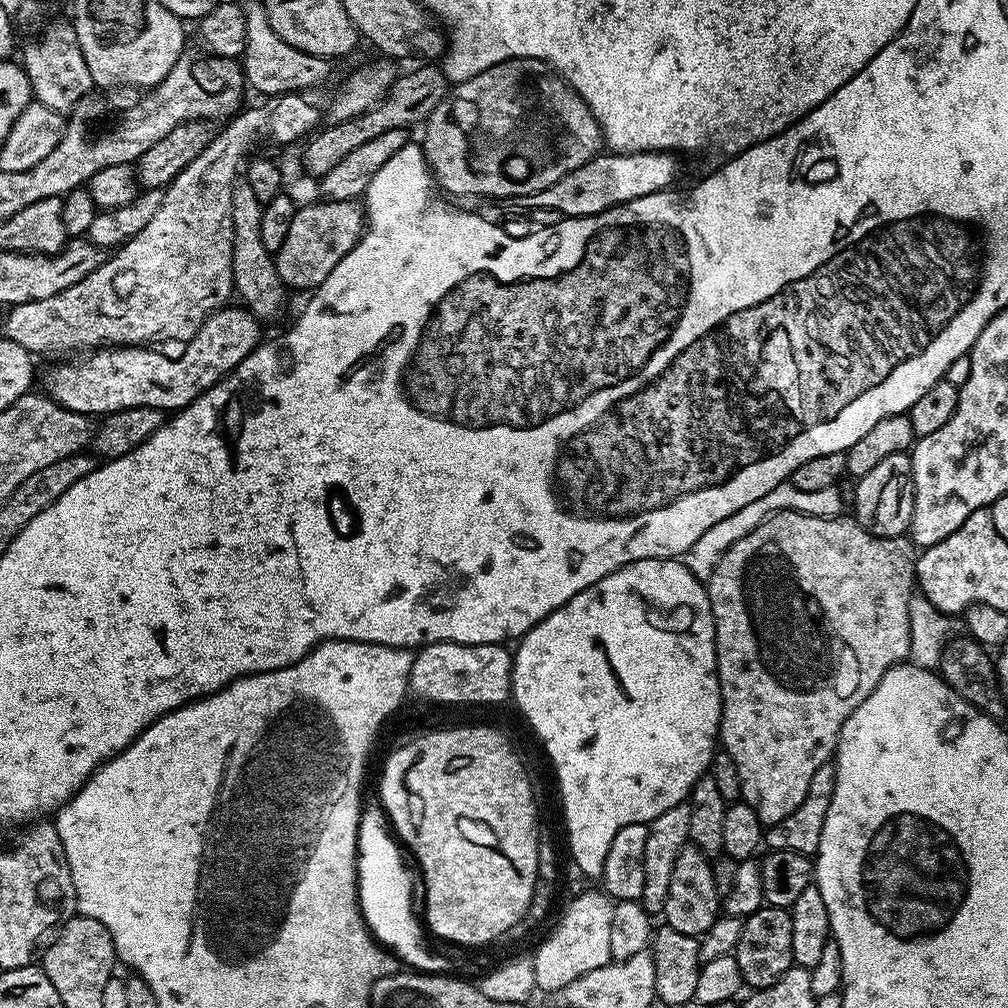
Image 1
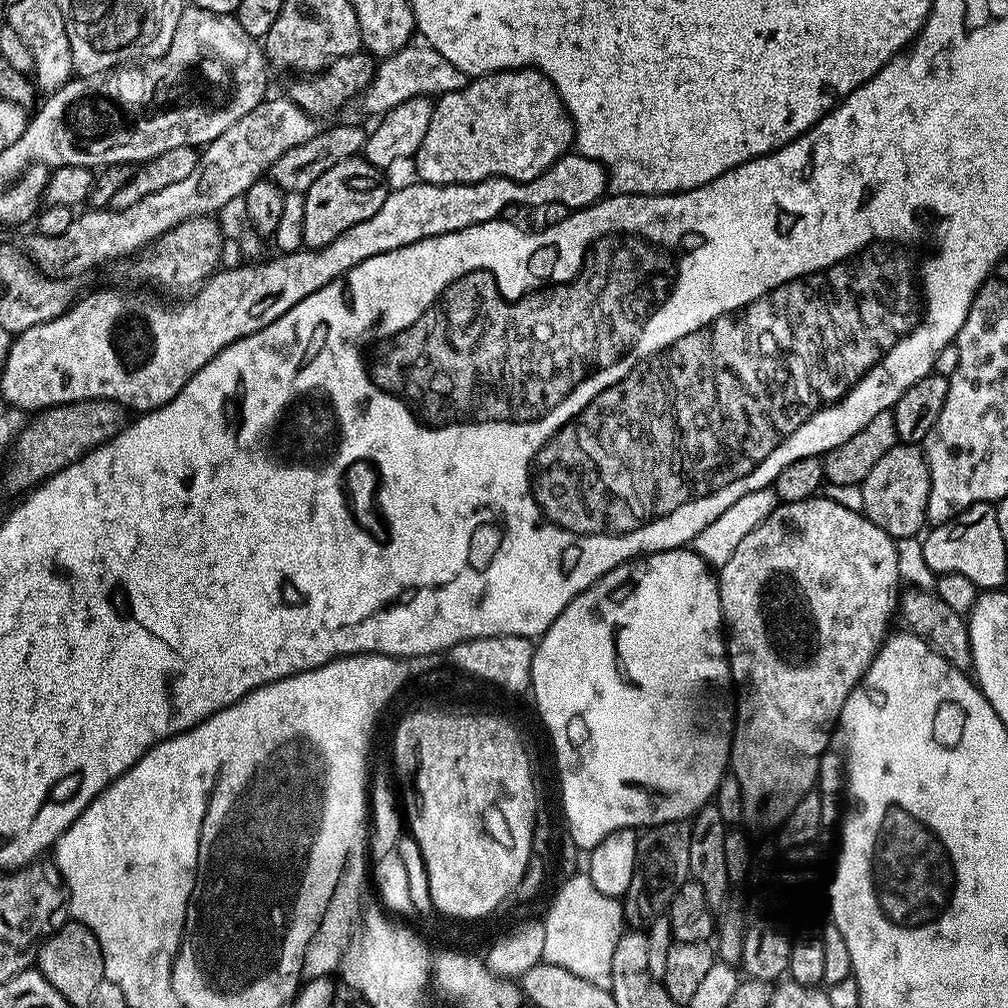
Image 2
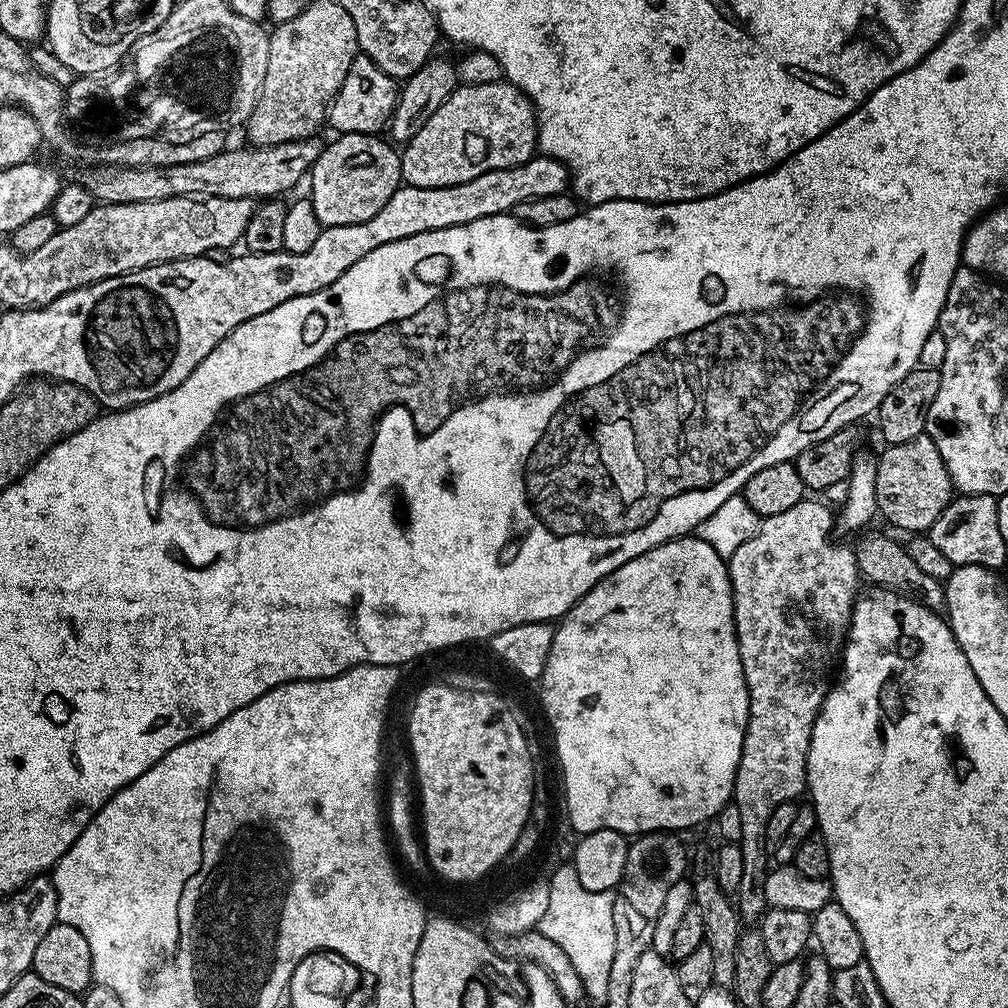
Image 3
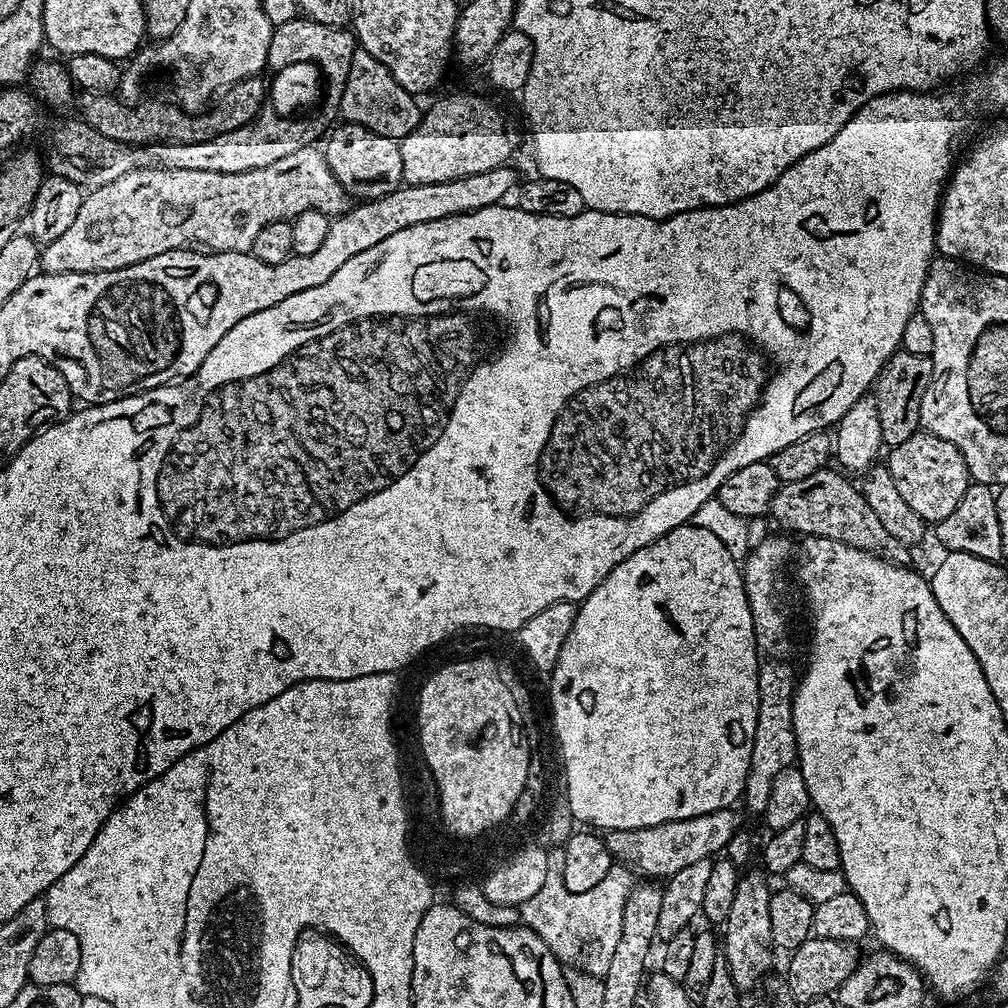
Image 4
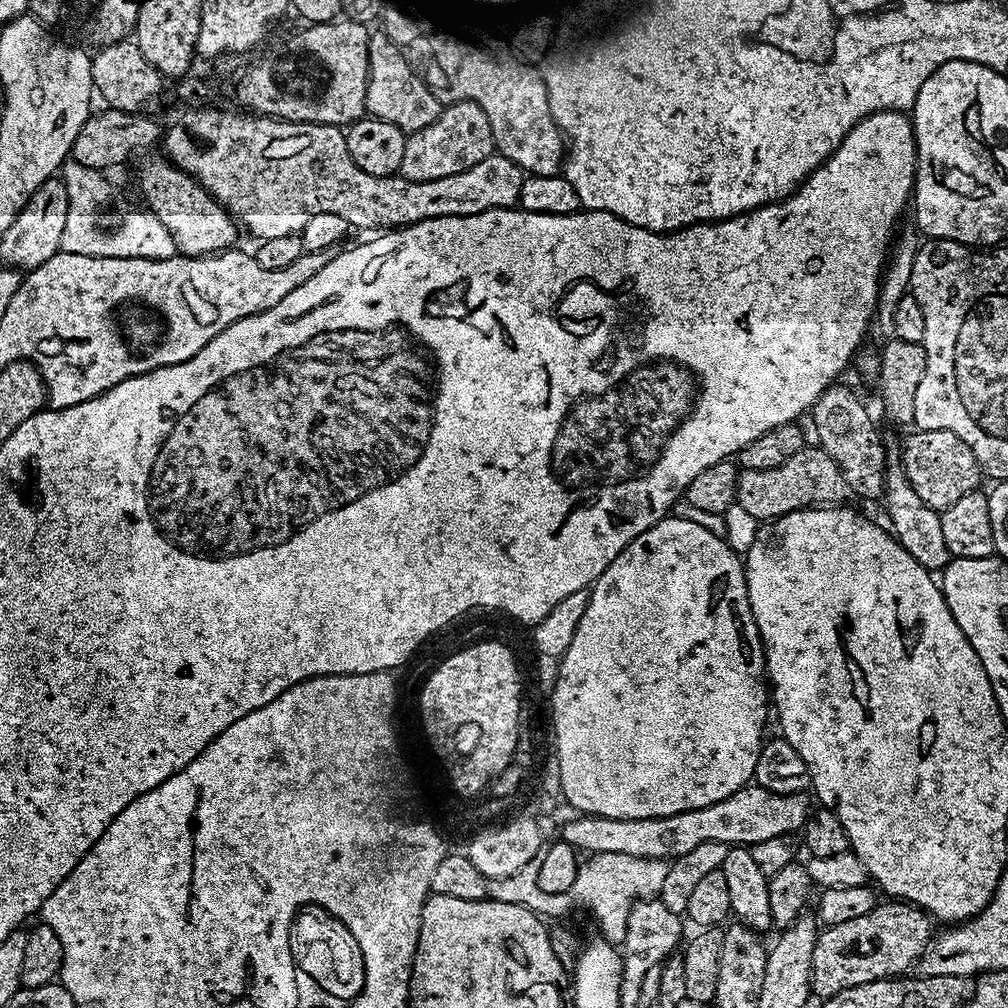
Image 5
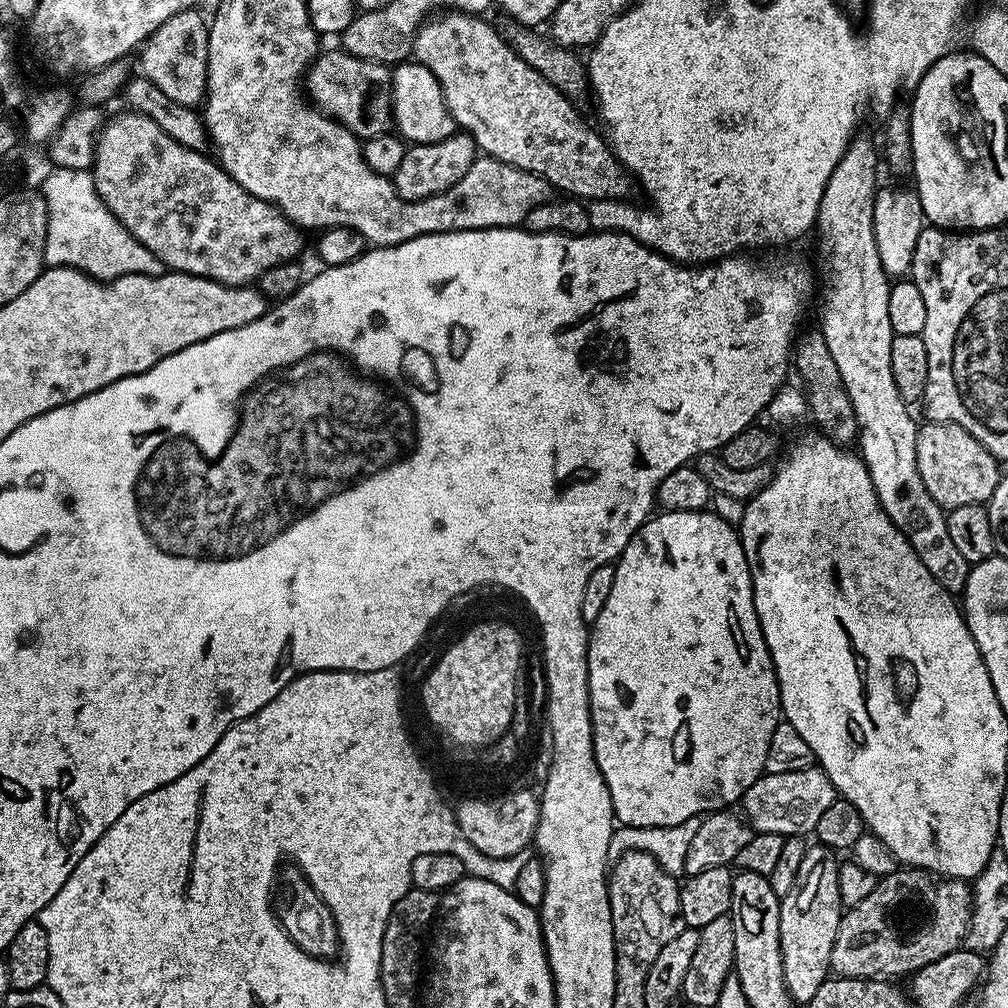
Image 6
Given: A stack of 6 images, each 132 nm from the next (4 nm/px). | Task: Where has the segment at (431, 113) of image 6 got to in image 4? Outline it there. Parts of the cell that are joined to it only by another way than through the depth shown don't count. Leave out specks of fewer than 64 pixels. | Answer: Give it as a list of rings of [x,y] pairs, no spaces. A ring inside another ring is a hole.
[[[357,47],[354,58],[350,62],[350,74],[346,78],[346,86],[342,90],[342,98],[338,109],[341,121],[349,124],[361,124],[366,130],[374,130],[374,134],[382,134],[382,138],[405,140],[420,124],[422,108],[416,105],[417,97],[407,92],[370,54],[366,49]]]

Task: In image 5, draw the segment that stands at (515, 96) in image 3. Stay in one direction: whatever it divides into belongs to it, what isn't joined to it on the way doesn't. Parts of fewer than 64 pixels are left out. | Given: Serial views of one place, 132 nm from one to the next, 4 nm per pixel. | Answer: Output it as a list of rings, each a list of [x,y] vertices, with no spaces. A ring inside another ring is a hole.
[[[461,102],[449,104],[443,111],[444,113],[441,116],[439,113],[433,119],[430,126],[424,128],[421,132],[411,133],[404,141],[402,166],[399,175],[403,179],[409,180],[411,184],[426,184],[440,178],[450,178],[462,174],[470,170],[472,166],[478,166],[478,162],[482,162],[487,156],[493,155],[492,131],[490,130],[490,124],[486,122],[486,116],[482,114],[482,110],[478,110],[473,104]]]

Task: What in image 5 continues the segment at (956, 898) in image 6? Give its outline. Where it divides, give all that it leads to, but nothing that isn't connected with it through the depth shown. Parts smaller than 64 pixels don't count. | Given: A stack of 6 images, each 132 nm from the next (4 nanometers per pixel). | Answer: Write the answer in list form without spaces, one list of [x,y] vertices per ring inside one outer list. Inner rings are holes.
[[[880,902],[870,914],[842,922],[839,926],[827,926],[817,935],[812,959],[812,990],[820,998],[836,996],[848,987],[861,986],[875,980],[903,977],[924,953],[924,948],[934,939],[932,932],[933,917],[921,908],[907,902]]]

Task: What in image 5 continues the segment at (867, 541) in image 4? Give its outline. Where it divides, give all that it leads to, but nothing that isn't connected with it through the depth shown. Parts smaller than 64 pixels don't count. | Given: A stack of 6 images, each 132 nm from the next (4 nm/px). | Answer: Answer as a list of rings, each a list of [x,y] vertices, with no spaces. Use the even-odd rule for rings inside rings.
[[[819,446],[805,447],[804,451],[794,454],[790,462],[784,462],[782,466],[776,466],[774,470],[746,470],[740,475],[740,484],[736,487],[736,504],[748,516],[753,516],[760,522],[771,522],[780,516],[786,516],[791,512],[800,512],[804,508],[817,506],[840,506],[849,498],[850,491],[842,470],[835,464],[834,458],[830,458]]]

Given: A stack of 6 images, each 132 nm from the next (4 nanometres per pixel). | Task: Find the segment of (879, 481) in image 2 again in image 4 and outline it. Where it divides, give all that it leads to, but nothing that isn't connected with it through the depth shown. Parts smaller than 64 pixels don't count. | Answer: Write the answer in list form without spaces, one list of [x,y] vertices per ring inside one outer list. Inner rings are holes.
[[[921,430],[887,454],[886,465],[899,494],[924,521],[938,522],[948,517],[954,506],[962,502],[962,494],[966,494],[970,477],[966,462],[954,442],[946,442],[946,438],[938,438]]]

